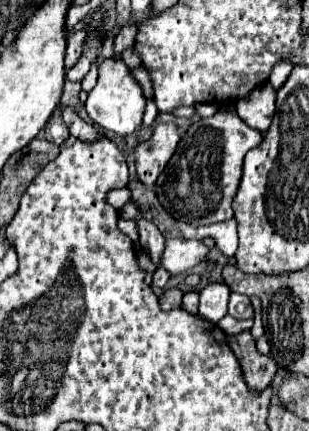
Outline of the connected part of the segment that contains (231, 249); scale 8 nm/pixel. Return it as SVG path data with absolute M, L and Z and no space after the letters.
M236 219L224 221L224 223L216 223L216 225L200 226L197 228L196 237L193 239L202 240L205 237L212 237L218 245L218 249L228 255L234 257L236 249L238 249L238 231L236 231L238 223Z

